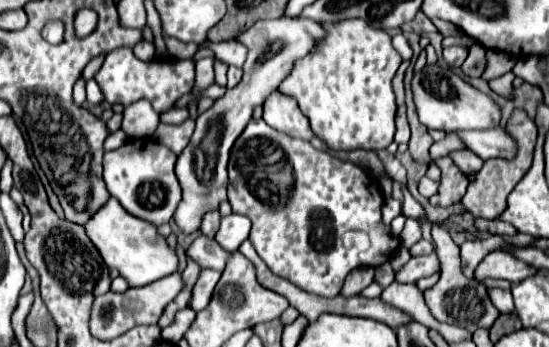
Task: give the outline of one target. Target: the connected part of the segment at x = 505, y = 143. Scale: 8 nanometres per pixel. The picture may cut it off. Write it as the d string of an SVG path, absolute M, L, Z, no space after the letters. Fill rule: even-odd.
M470 130L464 134L458 134L466 146L478 154L480 158L502 158L502 160L512 160L518 154L518 144L516 140L504 130Z

